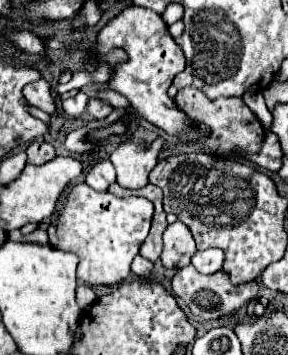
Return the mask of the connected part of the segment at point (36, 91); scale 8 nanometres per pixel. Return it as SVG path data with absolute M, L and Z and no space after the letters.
M38 80L38 82L32 82L30 86L26 86L26 100L32 106L36 106L36 108L48 112L48 114L58 112L54 90L52 90L50 82L46 82L46 80Z

